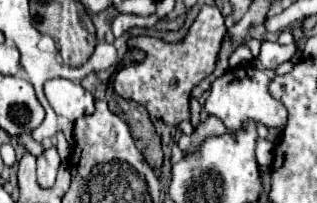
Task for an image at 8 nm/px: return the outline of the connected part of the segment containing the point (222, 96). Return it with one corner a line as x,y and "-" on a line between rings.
238,67
238,69
230,69
228,73
224,73
220,79
216,79
210,87
208,99
204,103
204,109
218,117
228,133
238,133
238,129
244,129
246,121
254,121
254,123
264,123
266,127
284,127
286,125
286,107
282,105
282,101
274,99
268,93
268,85
270,79
268,75
258,69
258,67

